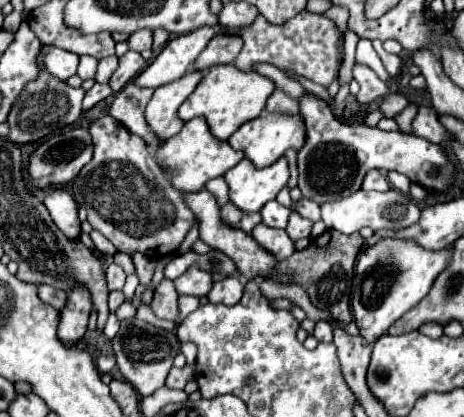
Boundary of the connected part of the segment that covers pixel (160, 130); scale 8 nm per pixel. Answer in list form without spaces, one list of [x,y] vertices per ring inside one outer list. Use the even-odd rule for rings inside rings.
[[[190,70],[182,80],[162,86],[162,90],[154,90],[152,100],[146,106],[146,122],[162,140],[174,136],[184,126],[184,120],[178,118],[178,108],[194,92],[200,78],[202,74],[198,74],[198,70]]]

